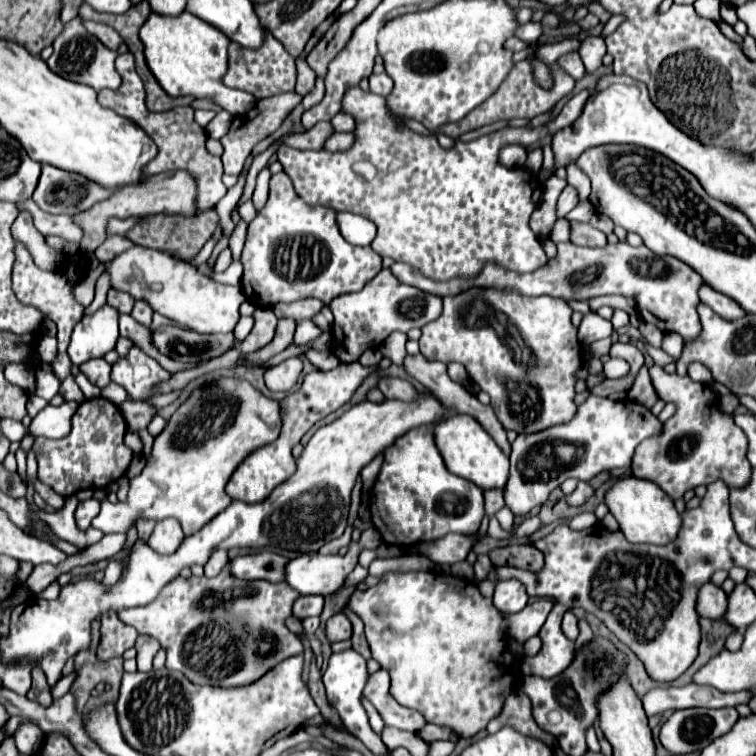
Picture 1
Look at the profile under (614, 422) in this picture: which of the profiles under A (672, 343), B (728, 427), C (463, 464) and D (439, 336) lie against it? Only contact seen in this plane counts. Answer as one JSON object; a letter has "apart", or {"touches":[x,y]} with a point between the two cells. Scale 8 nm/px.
{"A":"apart","B":{"touches":[641,442]},"C":{"touches":[508,472]},"D":{"touches":[551,425]}}

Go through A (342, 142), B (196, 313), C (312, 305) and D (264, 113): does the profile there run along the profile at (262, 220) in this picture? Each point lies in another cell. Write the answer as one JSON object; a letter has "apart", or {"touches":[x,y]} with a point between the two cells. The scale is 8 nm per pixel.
{"A":"apart","B":{"touches":[242,291]},"C":{"touches":[298,300]},"D":"apart"}

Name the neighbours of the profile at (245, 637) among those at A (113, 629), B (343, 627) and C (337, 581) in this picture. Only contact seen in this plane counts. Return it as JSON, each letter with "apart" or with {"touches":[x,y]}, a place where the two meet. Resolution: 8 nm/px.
{"A":{"touches":[127,623]},"B":"apart","C":{"touches":[292,587]}}

